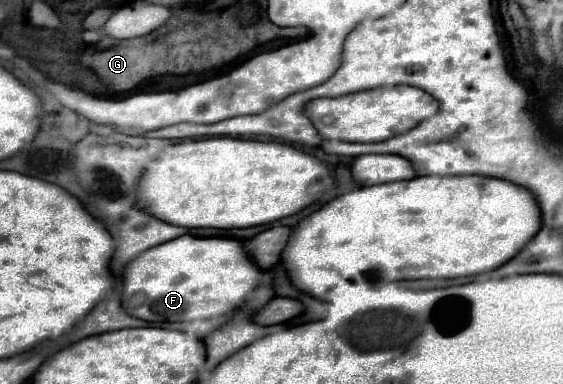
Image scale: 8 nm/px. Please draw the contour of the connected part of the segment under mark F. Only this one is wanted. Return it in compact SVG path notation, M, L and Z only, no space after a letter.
M182 235L168 243L146 249L136 259L124 267L124 287L122 287L122 307L128 315L162 323L162 321L194 321L194 319L214 319L230 313L240 305L244 295L252 293L260 281L262 271L246 257L246 251L236 239L200 239L192 235Z

